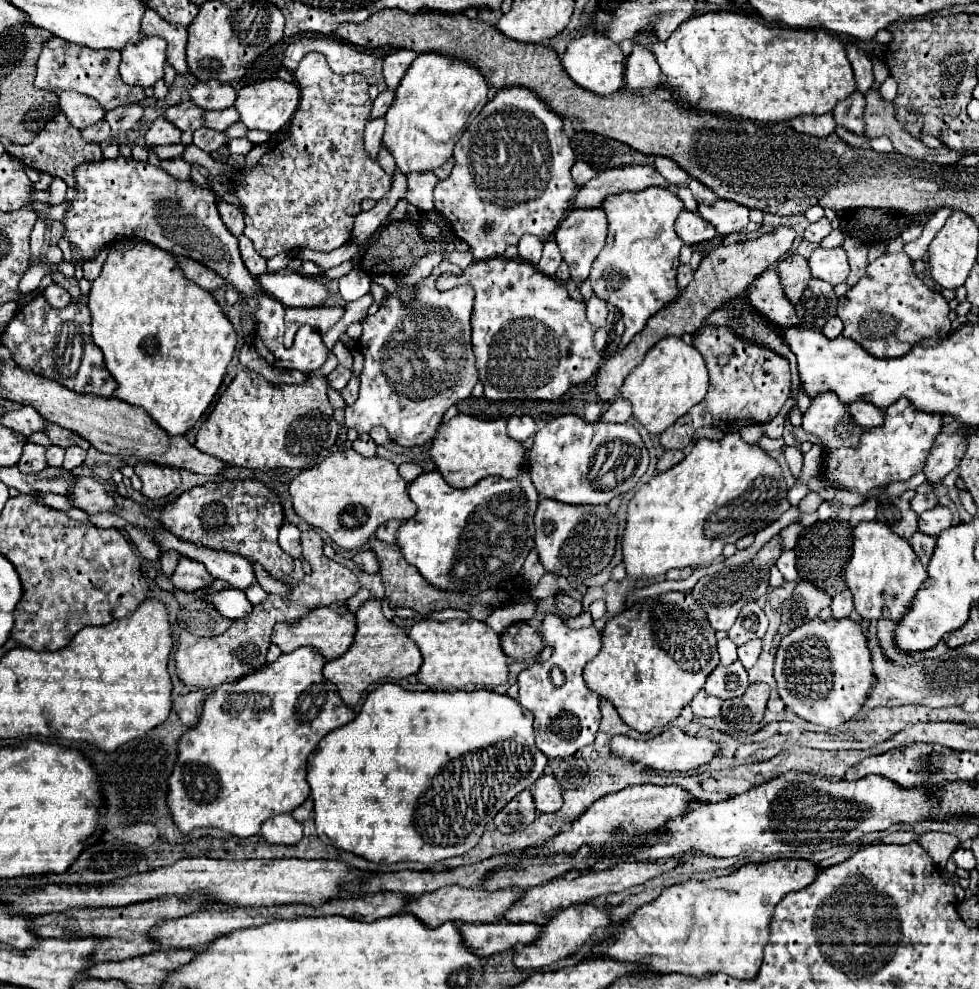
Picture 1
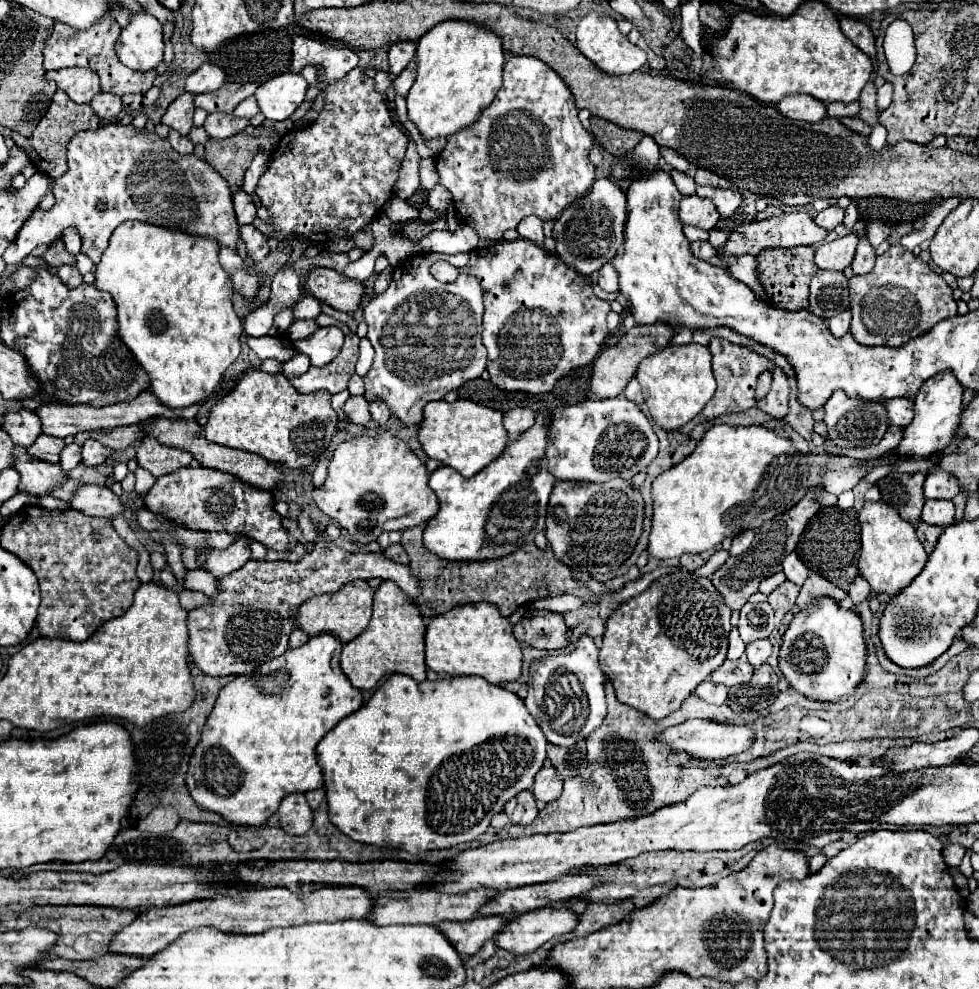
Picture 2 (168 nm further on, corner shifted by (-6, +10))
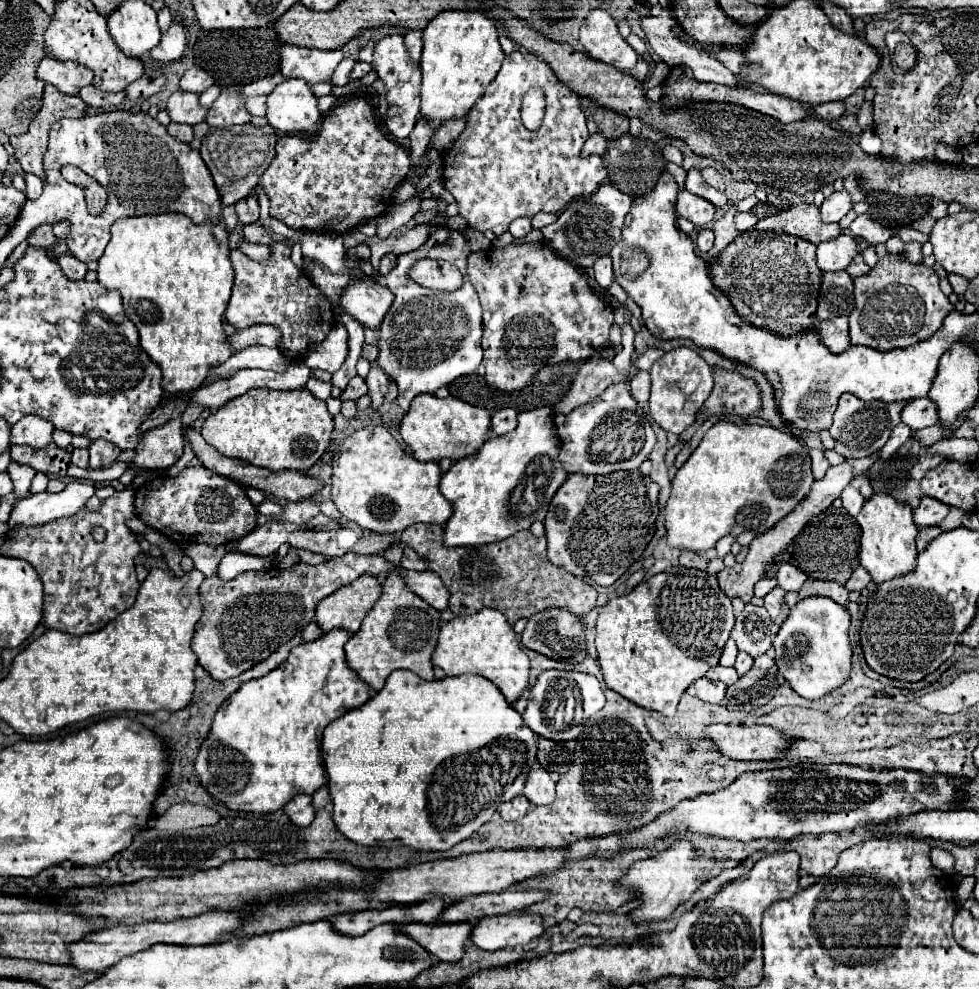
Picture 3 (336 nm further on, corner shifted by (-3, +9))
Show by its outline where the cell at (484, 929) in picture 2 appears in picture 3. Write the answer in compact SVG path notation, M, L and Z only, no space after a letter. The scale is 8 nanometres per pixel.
M406 923L404 933L412 933L424 949L440 961L460 961L466 941L472 935L470 923Z

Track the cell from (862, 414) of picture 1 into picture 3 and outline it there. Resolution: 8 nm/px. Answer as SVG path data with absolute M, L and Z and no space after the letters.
M926 397L924 399L912 399L902 409L900 421L904 425L908 425L912 431L924 429L928 425L936 425L936 407Z

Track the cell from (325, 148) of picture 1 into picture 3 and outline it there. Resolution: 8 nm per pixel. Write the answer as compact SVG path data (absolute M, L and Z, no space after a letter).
M348 95L348 99L332 107L320 125L320 131L310 135L282 135L276 143L276 155L258 185L270 199L270 215L296 231L320 231L344 235L368 219L376 219L394 205L396 189L408 177L408 153L396 145L378 127L372 103L366 95Z

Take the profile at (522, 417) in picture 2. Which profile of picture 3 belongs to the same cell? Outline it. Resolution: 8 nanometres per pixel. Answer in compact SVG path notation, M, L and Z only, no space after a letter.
M500 409L492 415L492 431L496 435L506 435L518 425L518 411L516 409Z

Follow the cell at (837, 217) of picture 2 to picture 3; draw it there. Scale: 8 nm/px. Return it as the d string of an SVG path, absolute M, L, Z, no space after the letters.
M846 191L834 193L832 197L824 199L822 207L820 207L820 217L826 223L838 223L848 211L852 209L852 199Z

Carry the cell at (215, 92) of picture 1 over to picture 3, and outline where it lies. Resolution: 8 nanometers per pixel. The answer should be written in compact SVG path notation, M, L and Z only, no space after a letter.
M192 67L184 73L184 77L180 79L180 89L182 91L190 91L190 93L202 93L208 87L214 85L214 79L200 67Z

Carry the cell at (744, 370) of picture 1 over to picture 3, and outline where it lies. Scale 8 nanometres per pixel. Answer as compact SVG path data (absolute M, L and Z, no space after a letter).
M714 365L714 389L696 419L710 415L754 415L762 407L762 393L754 379L744 377L736 369Z

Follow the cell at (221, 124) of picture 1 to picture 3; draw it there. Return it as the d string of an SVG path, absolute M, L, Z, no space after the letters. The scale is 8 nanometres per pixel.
M252 97L252 99L246 99L246 111L250 115L264 115L264 109L266 109L266 97Z

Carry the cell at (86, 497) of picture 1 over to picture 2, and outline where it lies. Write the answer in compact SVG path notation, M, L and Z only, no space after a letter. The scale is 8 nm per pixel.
M15 446L15 470L21 476L19 492L37 496L47 494L53 486L67 480L67 474L61 470L59 464L47 464L43 460L35 460L27 456L25 448L19 446Z

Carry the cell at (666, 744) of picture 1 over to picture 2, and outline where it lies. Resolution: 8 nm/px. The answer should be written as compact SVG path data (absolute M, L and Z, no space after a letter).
M687 720L679 726L671 726L661 734L661 740L675 748L675 750L685 750L687 754L691 754L693 758L699 760L721 760L721 758L729 758L735 754L745 752L747 748L751 748L751 744L755 742L755 732L751 732L751 728L747 726L735 726L735 724L721 724L721 722L711 722L711 720Z

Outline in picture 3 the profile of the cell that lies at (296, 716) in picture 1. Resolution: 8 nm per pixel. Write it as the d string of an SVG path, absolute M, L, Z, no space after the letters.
M334 629L330 633L324 633L316 641L300 643L290 651L288 659L280 667L272 669L264 677L246 681L218 707L210 733L204 739L204 745L200 747L200 753L194 761L196 779L214 797L216 803L224 805L230 811L274 813L282 809L292 797L300 793L312 795L328 783L320 759L322 731L326 729L326 725L370 699L370 687L346 665L346 641L348 633L344 629Z

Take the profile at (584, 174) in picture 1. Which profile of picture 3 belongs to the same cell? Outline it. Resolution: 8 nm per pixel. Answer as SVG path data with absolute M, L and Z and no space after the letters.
M594 133L584 143L584 155L602 155L606 151L606 139L600 133Z

